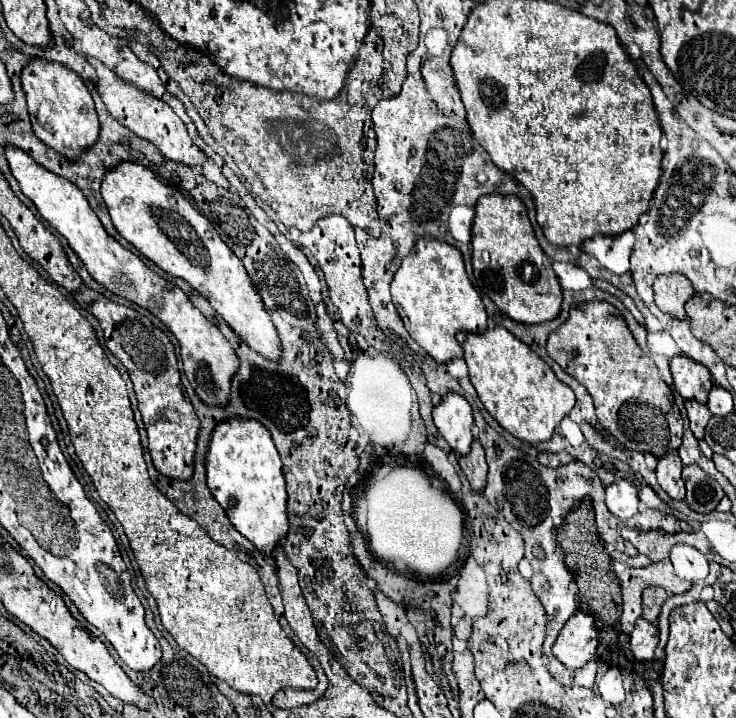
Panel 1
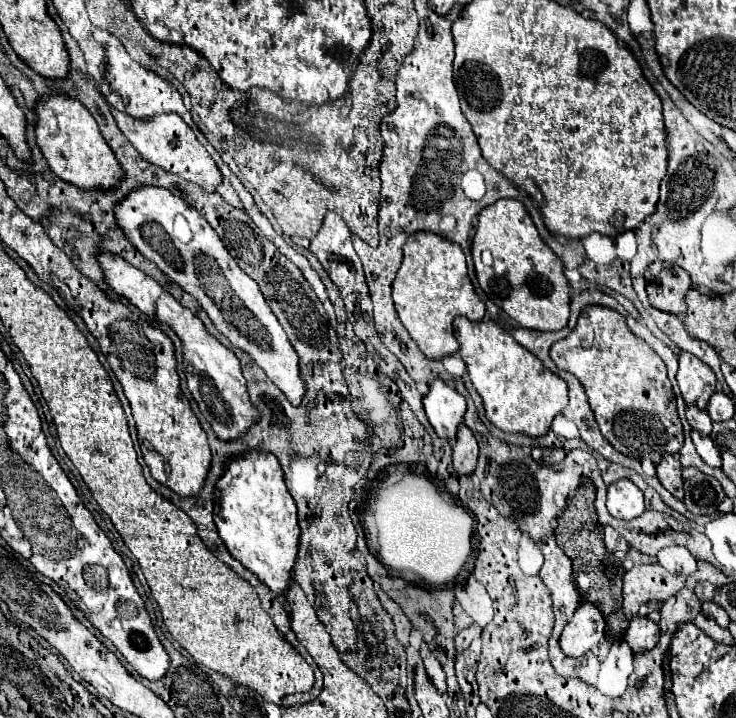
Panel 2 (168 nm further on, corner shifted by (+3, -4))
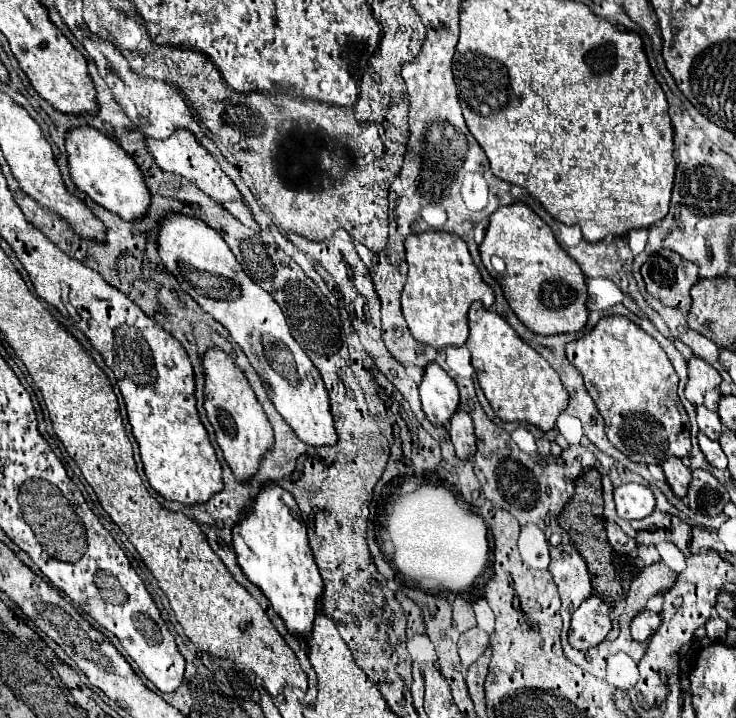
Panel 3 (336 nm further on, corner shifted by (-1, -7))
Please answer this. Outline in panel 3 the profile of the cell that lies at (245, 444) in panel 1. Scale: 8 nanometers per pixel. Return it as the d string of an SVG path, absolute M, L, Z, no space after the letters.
M269 483L257 495L255 503L245 513L243 521L239 525L235 525L233 531L235 531L233 533L233 545L235 545L237 561L243 569L243 573L249 577L249 581L253 581L265 593L265 597L273 605L273 611L285 621L287 631L297 639L307 639L313 631L313 619L321 611L319 601L323 597L323 581L321 581L321 575L317 571L313 551L311 551L309 539L307 539L307 529L305 529L305 523L299 515L299 507L297 507L293 495L283 491L275 483Z

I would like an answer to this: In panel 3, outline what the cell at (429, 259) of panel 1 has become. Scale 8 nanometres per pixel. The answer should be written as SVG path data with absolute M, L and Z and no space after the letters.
M425 231L405 239L409 277L403 289L403 315L409 331L421 343L435 349L449 345L465 345L467 341L467 311L473 301L491 307L495 295L475 267L467 243L447 231Z

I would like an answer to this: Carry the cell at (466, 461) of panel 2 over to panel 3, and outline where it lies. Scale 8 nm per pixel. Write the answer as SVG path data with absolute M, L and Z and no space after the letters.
M463 409L455 411L455 417L451 417L451 421L449 421L449 435L451 435L451 441L455 445L459 459L473 457L477 447L475 447L473 421L471 421L469 413L465 413Z

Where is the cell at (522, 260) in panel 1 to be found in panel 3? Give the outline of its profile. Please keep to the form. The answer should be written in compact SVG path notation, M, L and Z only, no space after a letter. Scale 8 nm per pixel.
M525 203L497 209L479 247L483 265L499 279L505 299L519 321L539 335L575 333L587 325L587 277L579 263L557 243L551 227Z

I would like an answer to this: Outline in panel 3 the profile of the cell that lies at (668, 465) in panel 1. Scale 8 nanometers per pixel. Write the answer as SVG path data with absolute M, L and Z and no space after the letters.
M667 459L663 463L663 473L665 473L667 483L671 485L673 493L677 497L685 497L687 487L691 483L691 469L687 465L683 465L681 459Z

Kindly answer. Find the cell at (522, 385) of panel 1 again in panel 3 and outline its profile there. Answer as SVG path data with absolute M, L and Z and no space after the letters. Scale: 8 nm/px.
M479 301L469 309L467 349L471 351L471 363L477 371L481 389L503 421L527 421L541 431L555 427L559 413L569 401L559 375L515 333L503 317L499 317L493 309L483 309L483 303Z

